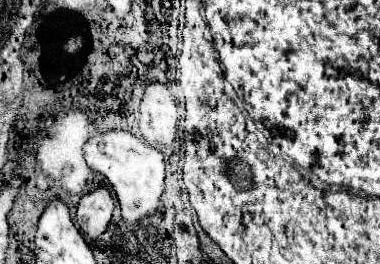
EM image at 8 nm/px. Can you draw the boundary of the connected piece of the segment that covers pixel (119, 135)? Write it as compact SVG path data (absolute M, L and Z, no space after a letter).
M111 129L105 133L95 135L85 145L85 161L91 169L97 173L103 173L111 187L117 193L121 213L127 221L139 221L145 215L151 215L157 211L161 193L163 193L163 179L165 179L165 163L163 153L155 149L153 145L137 139L133 133L123 129Z

